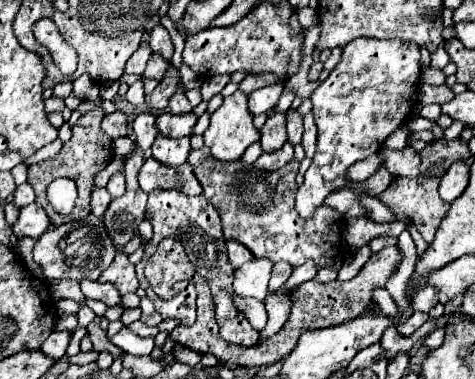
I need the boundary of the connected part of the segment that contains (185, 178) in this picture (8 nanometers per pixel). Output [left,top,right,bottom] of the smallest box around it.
[138,158,202,194]

